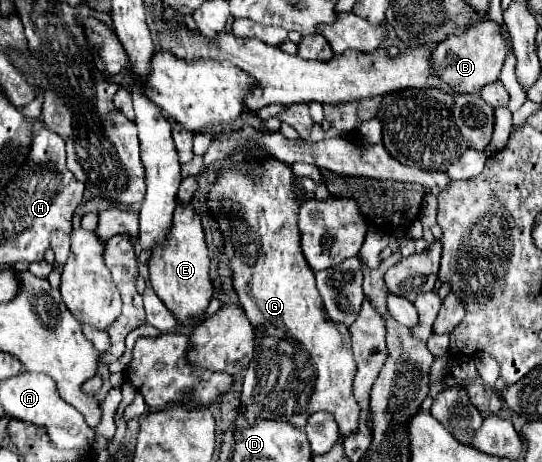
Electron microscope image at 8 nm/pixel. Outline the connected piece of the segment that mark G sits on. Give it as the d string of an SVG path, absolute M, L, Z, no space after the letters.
M272 157L260 159L260 171L248 173L242 169L220 167L214 181L208 185L204 203L216 221L218 231L224 237L224 255L232 269L232 287L246 311L250 323L256 327L256 351L244 371L242 383L242 407L248 421L274 419L286 421L302 429L306 419L316 411L328 411L334 415L340 437L348 437L358 431L360 405L354 397L354 357L350 353L350 331L346 325L338 325L326 317L322 297L316 289L314 271L310 269L302 249L298 233L298 209L300 199L290 191L292 171L286 163Z

